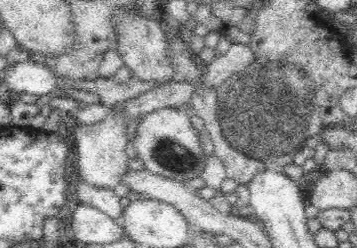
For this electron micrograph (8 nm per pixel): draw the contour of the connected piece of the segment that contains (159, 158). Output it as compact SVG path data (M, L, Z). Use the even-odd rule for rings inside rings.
M177 107L159 109L151 115L143 115L143 121L137 125L133 147L139 163L147 171L179 183L195 181L207 167L207 157L199 139L199 131L191 123L191 113L183 113Z

